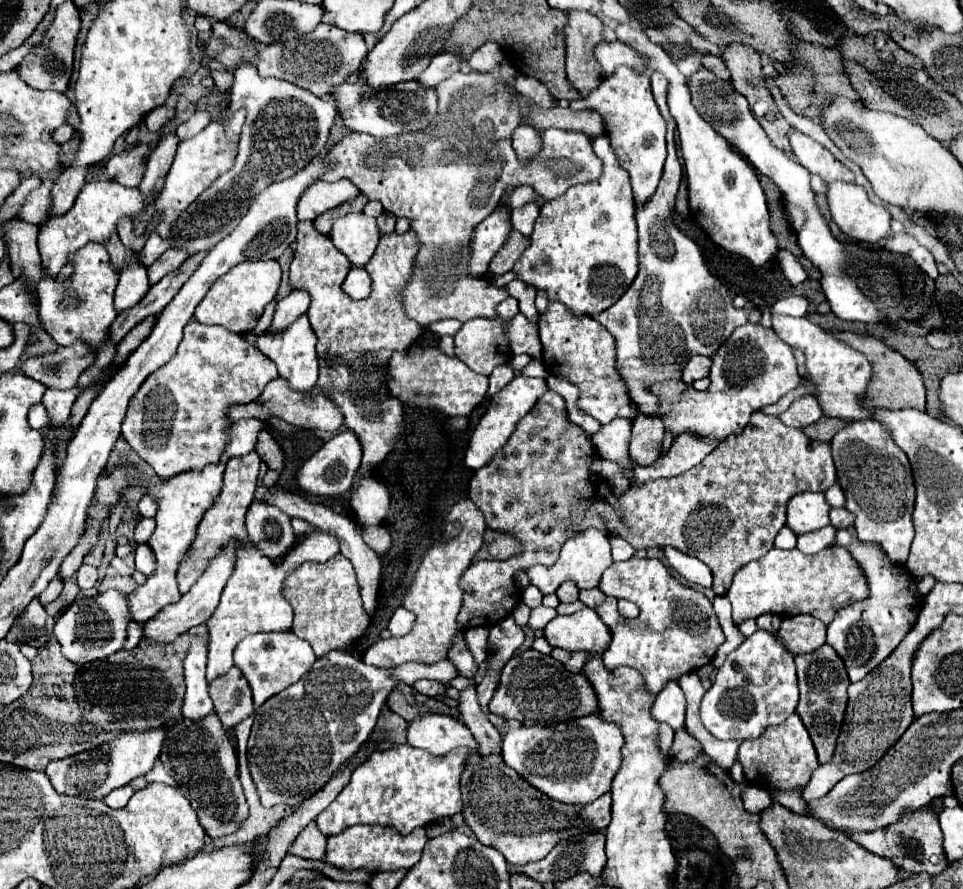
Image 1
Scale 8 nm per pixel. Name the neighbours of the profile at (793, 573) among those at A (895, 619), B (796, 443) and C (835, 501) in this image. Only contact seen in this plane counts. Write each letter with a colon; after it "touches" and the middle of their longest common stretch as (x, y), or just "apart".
A: touches (863, 575)
B: touches (743, 566)
C: apart

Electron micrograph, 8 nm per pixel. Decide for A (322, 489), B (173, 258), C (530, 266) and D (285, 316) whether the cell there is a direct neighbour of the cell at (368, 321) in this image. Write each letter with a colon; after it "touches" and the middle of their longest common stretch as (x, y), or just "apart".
A: touches (360, 446)
B: apart
C: apart
D: touches (308, 294)

